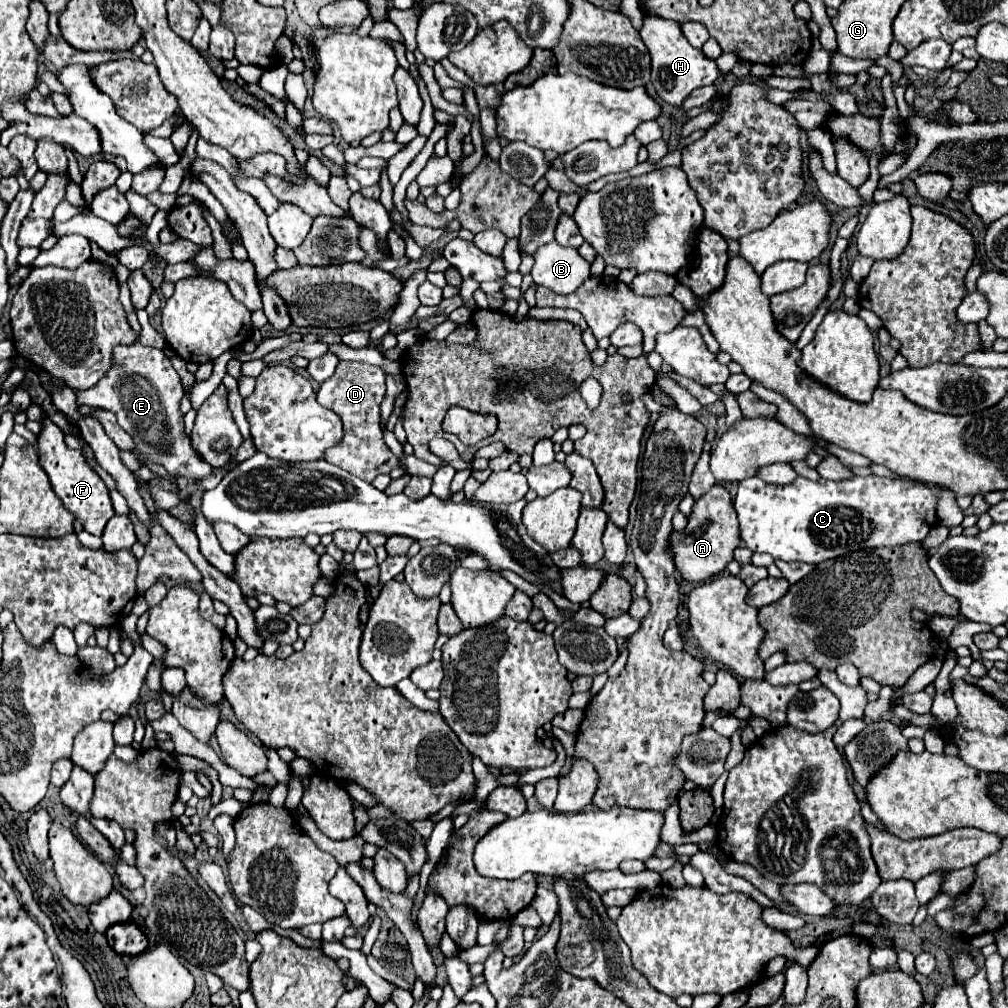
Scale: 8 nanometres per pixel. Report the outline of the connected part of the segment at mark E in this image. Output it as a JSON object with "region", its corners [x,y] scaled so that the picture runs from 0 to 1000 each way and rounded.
{"region":[[[138,338],[132,342],[116,342],[112,346],[110,366],[104,374],[94,384],[76,388],[76,394],[78,402],[112,408],[118,422],[132,434],[136,451],[148,459],[160,461],[170,475],[176,477],[178,473],[184,473],[188,477],[199,477],[213,469],[213,463],[193,449],[189,436],[184,430],[184,412],[178,408],[182,396],[180,374],[162,348],[144,344]]]}

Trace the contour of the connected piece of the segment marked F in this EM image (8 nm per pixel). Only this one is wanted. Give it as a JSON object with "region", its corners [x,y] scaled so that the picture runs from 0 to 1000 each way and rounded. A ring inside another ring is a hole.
{"region":[[[49,414],[41,416],[41,428],[37,432],[37,447],[39,447],[39,461],[47,469],[57,493],[74,511],[74,515],[82,521],[84,527],[98,533],[104,525],[104,519],[114,511],[108,495],[108,485],[104,483],[102,475],[86,461],[80,447],[72,447],[64,441],[64,430]]]}

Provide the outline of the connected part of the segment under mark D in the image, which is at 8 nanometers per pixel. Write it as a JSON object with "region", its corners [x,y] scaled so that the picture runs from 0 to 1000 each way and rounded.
{"region":[[[336,358],[332,370],[322,376],[314,388],[314,398],[324,406],[332,408],[340,416],[340,438],[326,445],[322,457],[346,467],[348,471],[370,477],[378,469],[388,469],[392,463],[402,463],[408,471],[430,473],[430,461],[414,455],[412,451],[400,451],[398,455],[388,449],[388,445],[380,439],[380,430],[376,424],[376,402],[382,392],[382,370],[376,364],[356,358]]]}

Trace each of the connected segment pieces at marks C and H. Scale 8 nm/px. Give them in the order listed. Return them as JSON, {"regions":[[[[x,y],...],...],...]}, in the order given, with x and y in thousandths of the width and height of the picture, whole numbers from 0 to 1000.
{"regions":[[[[753,473],[737,475],[731,481],[729,507],[735,519],[735,535],[745,547],[763,549],[769,555],[777,557],[797,557],[797,559],[814,559],[850,545],[862,543],[890,543],[904,537],[916,537],[922,527],[932,519],[930,515],[930,497],[932,489],[941,487],[936,481],[914,479],[904,473],[844,473],[836,477],[811,475],[803,477],[791,473],[783,481],[763,481]]],[[[638,11],[638,25],[636,25],[636,39],[642,45],[648,61],[646,70],[646,82],[650,84],[654,96],[660,102],[666,102],[670,106],[676,106],[678,98],[691,86],[707,84],[709,78],[715,76],[715,70],[711,63],[695,53],[695,49],[689,49],[680,39],[676,25],[666,19],[656,19],[654,15],[648,15],[646,11]]]]}

